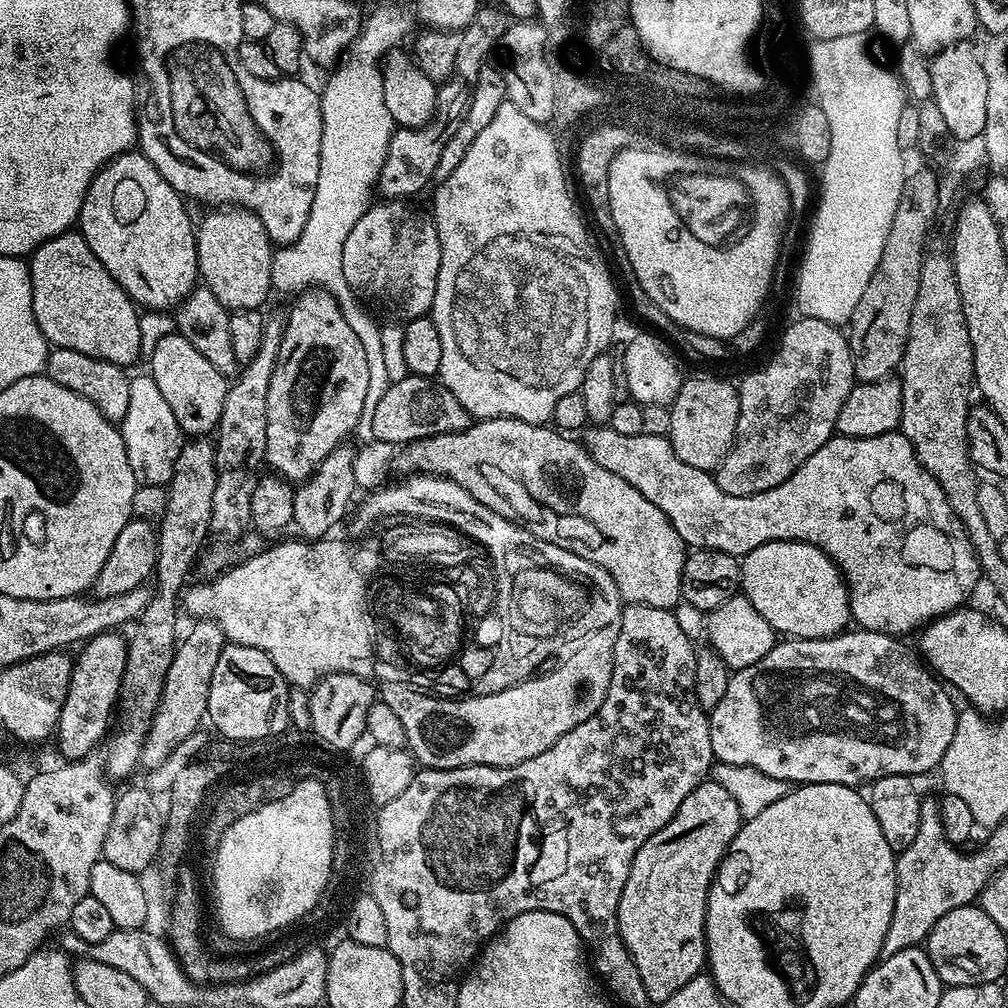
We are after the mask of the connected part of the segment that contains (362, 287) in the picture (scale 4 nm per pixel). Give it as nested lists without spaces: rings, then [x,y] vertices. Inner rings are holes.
[[[385,199],[384,204],[373,203],[365,208],[362,218],[350,230],[350,238],[346,238],[346,246],[342,246],[342,270],[346,282],[352,291],[373,296],[384,304],[389,304],[396,312],[401,312],[404,318],[426,316],[432,311],[434,290],[438,286],[438,266],[442,258],[442,250],[438,242],[438,230],[427,215],[415,212],[411,203],[401,200]]]

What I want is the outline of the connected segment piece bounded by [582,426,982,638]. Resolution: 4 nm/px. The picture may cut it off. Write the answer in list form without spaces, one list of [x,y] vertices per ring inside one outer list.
[[[592,426],[583,433],[582,443],[587,452],[594,458],[594,462],[598,462],[598,466],[610,470],[610,474],[618,474],[618,478],[622,478],[622,482],[630,482],[630,486],[634,486],[634,490],[638,490],[638,494],[642,494],[642,498],[654,502],[654,506],[658,506],[658,510],[662,510],[662,514],[666,514],[666,518],[670,518],[674,530],[678,530],[678,534],[689,549],[709,548],[742,558],[750,550],[754,550],[771,540],[797,540],[798,542],[806,542],[810,546],[818,546],[818,550],[825,552],[840,569],[840,575],[843,576],[844,582],[848,586],[848,601],[852,611],[852,620],[855,623],[860,623],[857,625],[863,631],[885,632],[886,635],[897,638],[903,637],[905,635],[903,632],[914,631],[913,633],[915,633],[917,630],[923,629],[925,624],[931,624],[933,620],[937,620],[939,616],[965,607],[967,600],[964,599],[975,590],[976,583],[981,583],[980,562],[976,559],[970,538],[966,534],[962,522],[958,522],[954,510],[950,508],[950,502],[942,494],[942,486],[938,486],[938,482],[926,471],[922,462],[918,462],[918,458],[914,454],[914,446],[910,446],[904,433],[899,430],[878,434],[874,438],[850,438],[839,434],[833,435],[831,440],[828,440],[818,450],[814,450],[814,454],[810,458],[806,458],[806,462],[802,462],[802,466],[798,466],[798,470],[794,470],[794,474],[790,474],[790,478],[786,478],[786,482],[782,482],[762,494],[750,494],[749,496],[726,494],[726,490],[722,490],[718,486],[713,473],[694,470],[694,466],[686,466],[686,462],[682,462],[682,458],[678,458],[678,454],[674,454],[674,446],[669,442],[667,436],[618,434],[618,430],[607,426]]]

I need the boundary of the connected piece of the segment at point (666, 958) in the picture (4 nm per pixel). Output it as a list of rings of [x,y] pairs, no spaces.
[[[709,778],[694,790],[690,790],[690,794],[686,794],[686,802],[678,806],[674,818],[666,822],[666,826],[662,826],[658,834],[646,838],[646,842],[642,842],[642,850],[634,854],[630,874],[618,902],[618,930],[622,934],[626,950],[630,950],[630,958],[634,958],[634,966],[638,966],[638,974],[642,974],[642,986],[646,986],[646,994],[653,1005],[659,1006],[663,1000],[670,998],[670,994],[682,990],[682,986],[686,986],[690,978],[705,971],[708,958],[708,891],[741,823],[738,802],[730,798],[726,789],[718,786],[716,779]]]

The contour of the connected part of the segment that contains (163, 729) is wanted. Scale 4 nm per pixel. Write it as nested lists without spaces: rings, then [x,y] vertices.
[[[201,619],[188,632],[188,637],[181,639],[172,655],[170,670],[166,670],[166,682],[160,695],[160,704],[152,719],[146,742],[142,746],[140,764],[148,768],[160,768],[172,756],[172,751],[187,736],[196,732],[200,723],[205,723],[210,698],[210,678],[214,678],[214,666],[218,654],[225,646],[224,632],[213,620]]]

